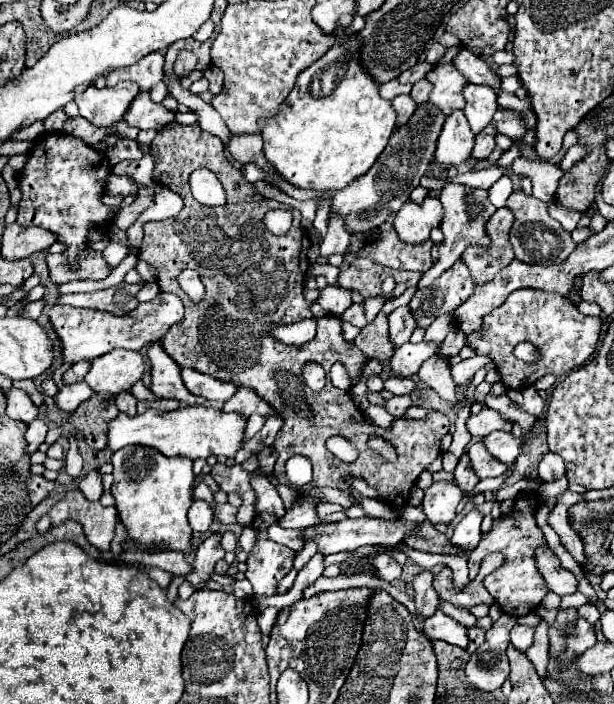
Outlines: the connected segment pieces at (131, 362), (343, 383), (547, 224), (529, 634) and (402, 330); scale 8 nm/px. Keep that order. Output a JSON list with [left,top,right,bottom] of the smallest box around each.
[[85,348,145,394],[329,362,351,392],[507,192,575,264],[511,624,533,652],[389,306,417,346]]

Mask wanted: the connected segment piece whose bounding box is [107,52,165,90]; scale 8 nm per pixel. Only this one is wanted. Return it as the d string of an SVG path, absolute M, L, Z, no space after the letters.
M151 52L129 68L113 70L107 76L107 86L115 86L121 80L129 80L129 82L137 82L141 90L151 90L153 84L163 80L163 62L165 58L161 52Z

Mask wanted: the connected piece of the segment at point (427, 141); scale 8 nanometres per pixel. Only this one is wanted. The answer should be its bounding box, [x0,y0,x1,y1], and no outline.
[331,100,445,234]

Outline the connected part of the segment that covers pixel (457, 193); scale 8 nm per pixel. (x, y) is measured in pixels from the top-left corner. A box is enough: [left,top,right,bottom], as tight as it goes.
[419,184,497,288]

